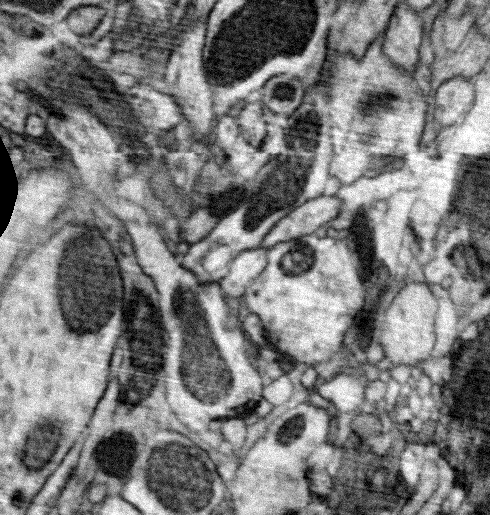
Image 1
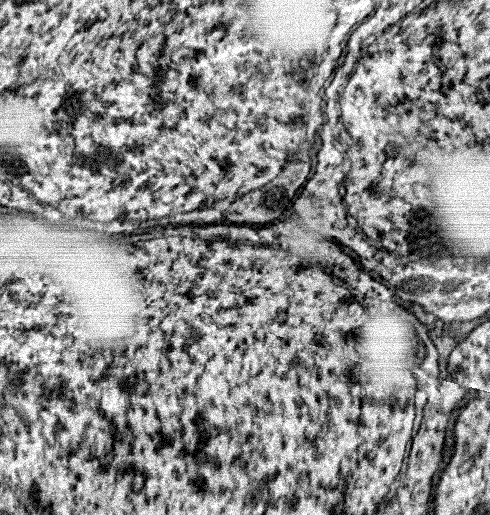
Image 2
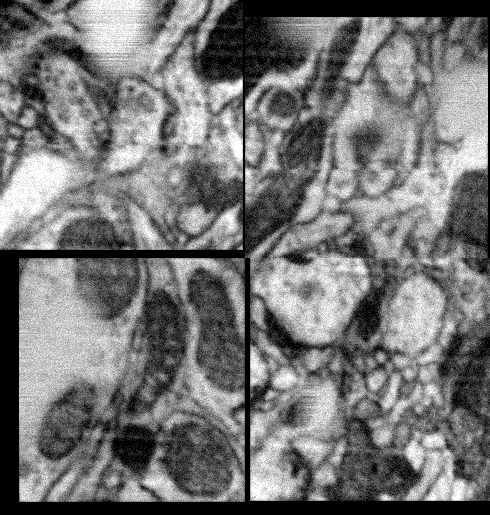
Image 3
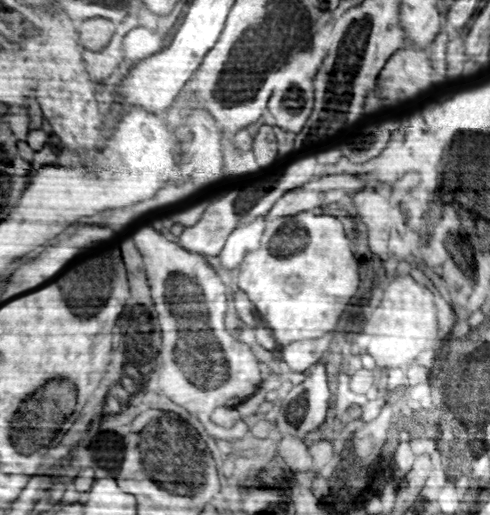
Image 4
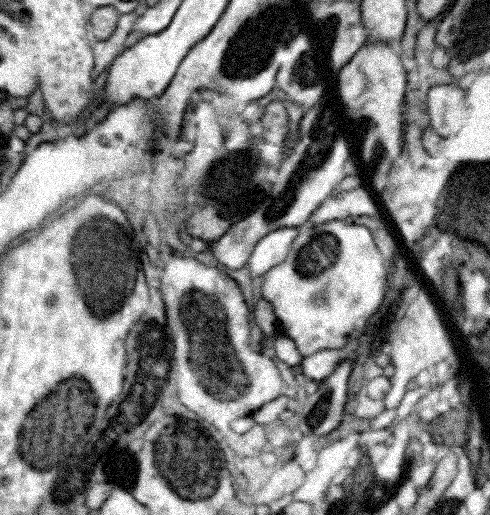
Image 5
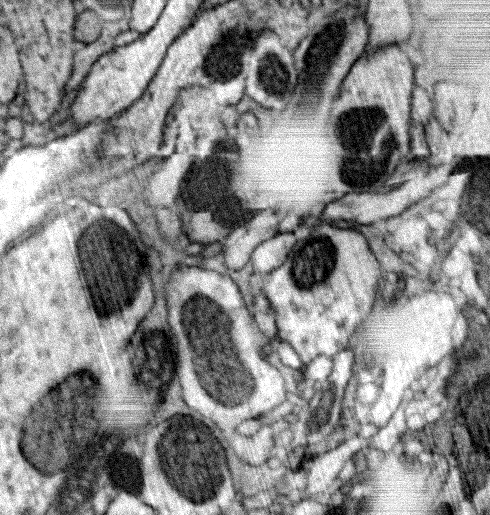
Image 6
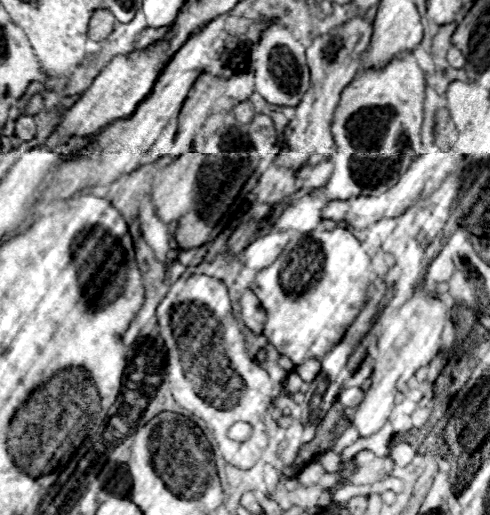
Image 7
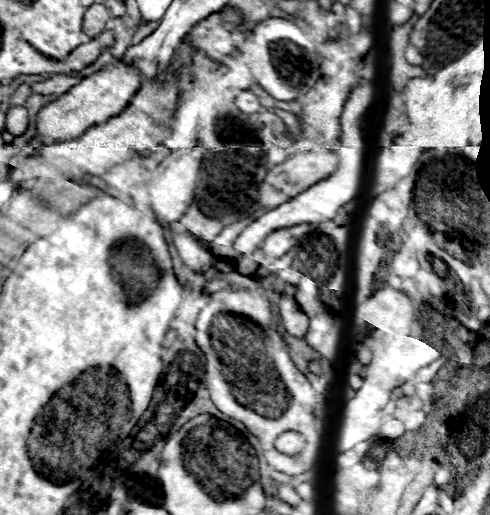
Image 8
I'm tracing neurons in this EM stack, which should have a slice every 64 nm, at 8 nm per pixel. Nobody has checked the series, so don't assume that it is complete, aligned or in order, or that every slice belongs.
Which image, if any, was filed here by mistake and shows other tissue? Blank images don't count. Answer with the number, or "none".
2

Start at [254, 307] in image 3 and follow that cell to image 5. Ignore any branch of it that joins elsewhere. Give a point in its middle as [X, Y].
[265, 318]

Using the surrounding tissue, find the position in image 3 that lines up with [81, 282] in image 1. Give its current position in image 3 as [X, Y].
[99, 268]

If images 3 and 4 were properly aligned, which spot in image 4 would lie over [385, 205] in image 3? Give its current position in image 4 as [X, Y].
[376, 167]

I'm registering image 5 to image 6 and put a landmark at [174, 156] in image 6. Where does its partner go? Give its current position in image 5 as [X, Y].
[197, 150]

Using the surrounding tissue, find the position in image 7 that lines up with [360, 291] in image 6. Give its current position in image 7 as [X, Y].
[349, 292]

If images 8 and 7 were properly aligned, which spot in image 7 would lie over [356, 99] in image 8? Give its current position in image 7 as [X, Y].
[343, 104]

